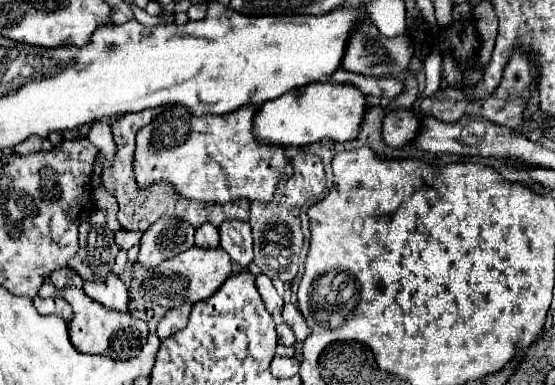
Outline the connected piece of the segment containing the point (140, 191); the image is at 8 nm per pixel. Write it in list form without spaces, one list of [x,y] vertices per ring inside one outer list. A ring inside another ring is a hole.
[[[159,108],[159,110],[141,110],[139,114],[121,114],[121,116],[117,116],[117,118],[113,118],[113,122],[111,122],[111,132],[113,132],[113,138],[115,138],[115,144],[117,144],[117,152],[115,152],[115,160],[111,162],[111,164],[107,164],[107,166],[103,166],[103,184],[105,184],[105,188],[117,198],[117,204],[119,204],[119,212],[117,212],[117,218],[119,218],[119,222],[121,222],[121,226],[123,226],[123,230],[139,230],[139,232],[145,232],[155,220],[159,220],[159,218],[163,218],[163,216],[175,216],[175,218],[181,218],[181,220],[189,220],[195,228],[197,226],[201,226],[201,224],[205,224],[205,222],[213,222],[213,216],[215,214],[219,214],[221,216],[221,222],[223,220],[249,220],[249,200],[245,200],[245,198],[239,198],[239,200],[233,200],[233,202],[227,202],[227,204],[203,204],[203,202],[193,202],[193,200],[189,200],[189,198],[181,198],[179,194],[177,194],[177,190],[175,190],[175,186],[171,186],[169,182],[155,182],[155,184],[151,184],[149,188],[143,188],[143,186],[139,186],[137,182],[135,182],[135,174],[133,174],[133,150],[135,150],[135,134],[137,134],[137,130],[141,130],[143,126],[147,126],[159,112],[161,112],[163,108]]]

